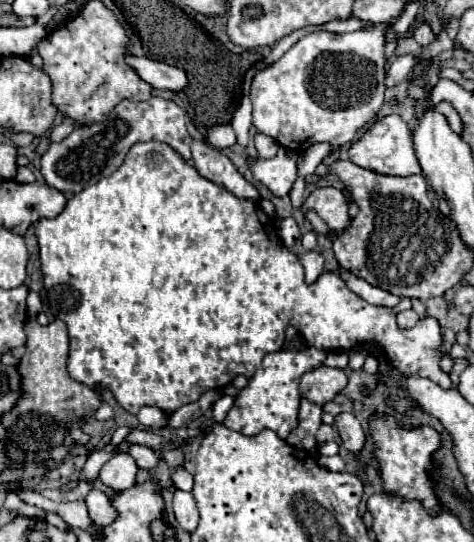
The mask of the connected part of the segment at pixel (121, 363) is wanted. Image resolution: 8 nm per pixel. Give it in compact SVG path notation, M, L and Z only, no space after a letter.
M151 140L151 142L135 144L129 150L129 154L125 156L125 162L111 176L101 178L97 184L85 188L81 194L75 194L57 218L39 220L35 236L39 242L43 282L45 282L45 290L49 294L57 294L57 290L61 290L59 296L49 296L47 300L49 300L49 308L51 308L53 316L61 318L69 330L71 352L69 352L67 370L69 370L71 378L77 382L89 384L89 386L95 386L95 384L107 386L113 392L113 396L117 398L117 402L131 414L137 414L137 410L143 406L155 406L155 408L165 410L165 414L171 414L179 406L195 402L205 390L223 388L223 386L231 384L237 374L251 378L251 374L255 372L255 366L259 366L259 362L263 360L265 354L275 352L279 348L283 350L285 328L289 324L293 324L309 346L323 348L323 350L339 350L339 348L351 350L351 348L371 342L375 338L381 344L381 348L385 350L385 354L389 356L391 366L395 366L397 370L407 372L407 374L421 374L423 378L429 378L435 384L439 384L443 390L457 388L451 382L451 378L439 368L441 354L437 352L437 348L441 344L441 328L435 318L423 318L415 328L399 330L391 308L367 304L363 298L359 298L355 292L351 292L345 286L345 282L339 276L335 276L333 272L323 272L315 284L305 284L303 266L301 266L299 258L283 246L277 232L271 232L275 231L275 223L274 226L264 226L261 224L261 218L257 212L259 212L259 208L253 200L237 198L225 186L219 186L219 184L199 176L199 172L193 166L189 166L169 144Z

